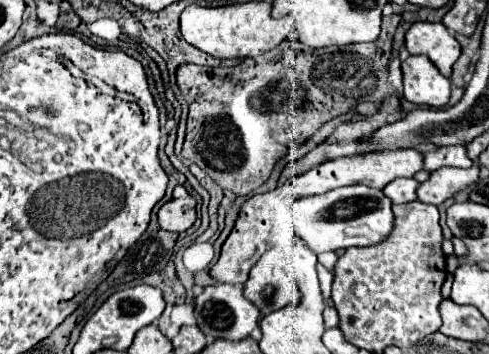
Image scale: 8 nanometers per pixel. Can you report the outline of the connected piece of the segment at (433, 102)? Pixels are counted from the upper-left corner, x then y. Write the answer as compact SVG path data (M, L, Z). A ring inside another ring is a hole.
M407 57L403 69L403 97L415 105L443 107L451 95L451 81L437 73L427 57Z

